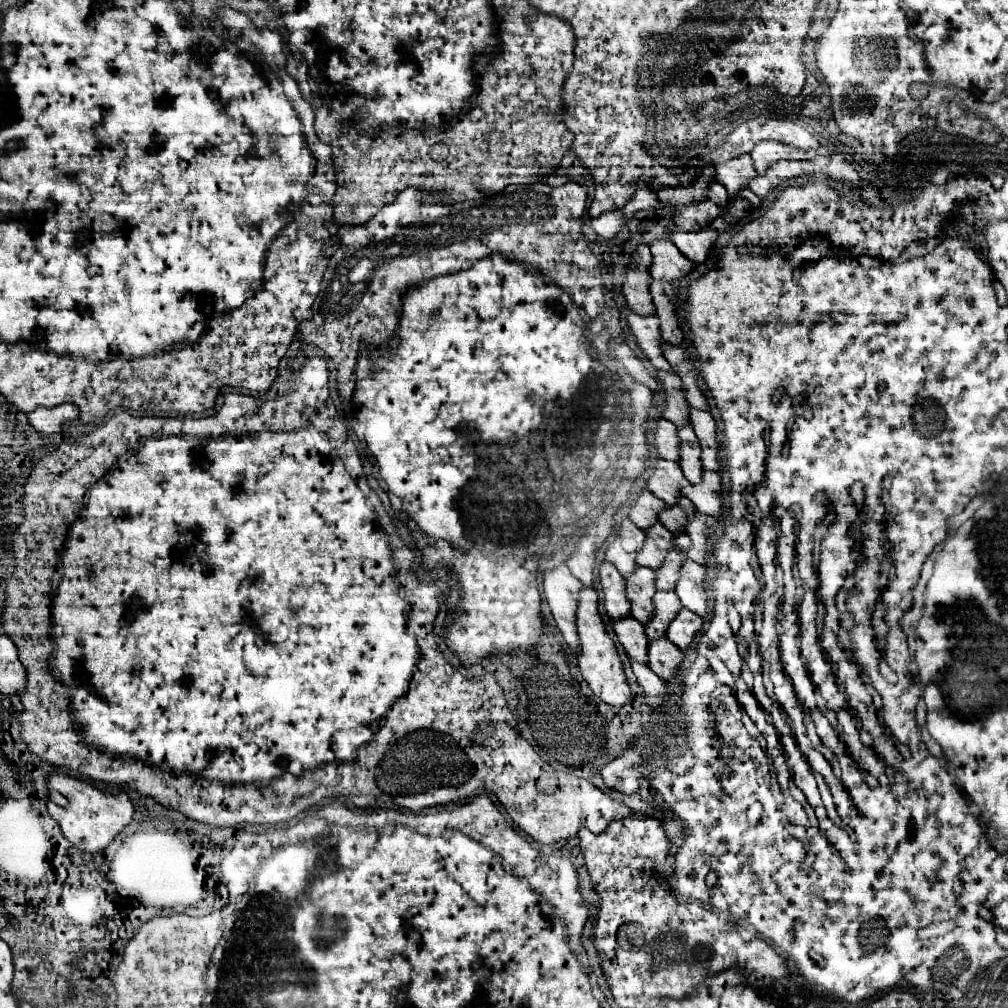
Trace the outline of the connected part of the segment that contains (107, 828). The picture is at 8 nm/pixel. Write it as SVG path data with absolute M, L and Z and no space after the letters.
M54 773L48 777L48 785L52 791L58 791L60 795L64 795L68 799L68 807L60 807L56 803L48 803L48 813L58 821L64 837L80 851L86 853L98 853L102 849L108 847L108 843L132 821L132 803L126 797L126 793L118 793L118 795L106 795L102 791L98 791L96 787L78 781L74 777L62 775L62 773Z

